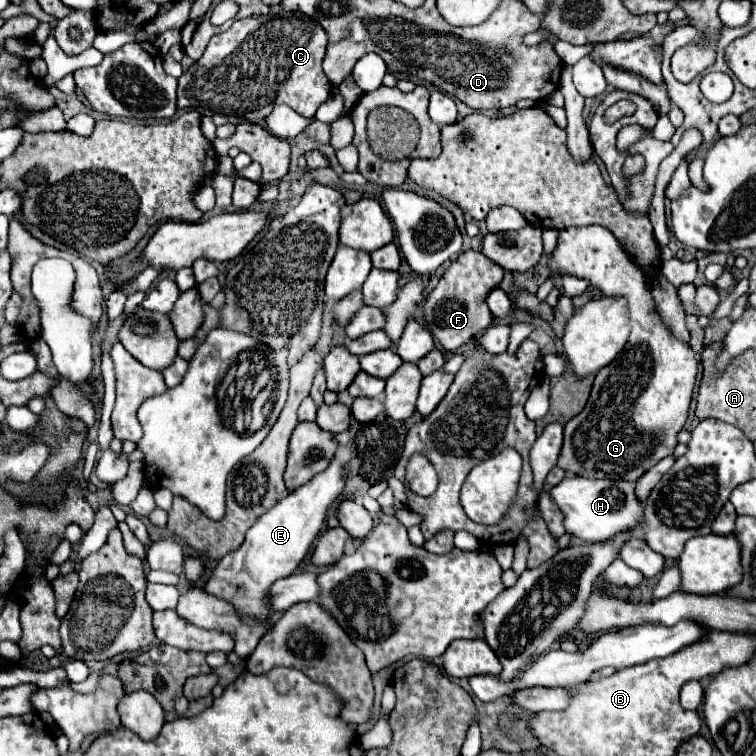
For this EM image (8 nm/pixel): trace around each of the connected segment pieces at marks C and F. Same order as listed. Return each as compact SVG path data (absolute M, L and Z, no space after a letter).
M280 12L266 16L248 16L236 20L226 32L214 34L204 50L202 58L192 64L188 72L178 78L178 108L200 108L206 106L218 114L238 116L252 124L260 124L274 106L286 104L306 118L314 118L318 106L330 96L332 84L322 70L322 58L326 52L326 32L324 28L300 14L300 12Z
M476 250L460 252L460 256L452 262L452 266L442 274L438 286L426 298L424 316L430 332L440 340L440 344L448 352L466 346L486 328L492 326L494 316L486 304L486 298L496 286L500 286L502 280L504 280L504 270Z

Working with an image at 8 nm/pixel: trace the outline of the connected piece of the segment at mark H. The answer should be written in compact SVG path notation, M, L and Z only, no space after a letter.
M566 476L550 490L550 498L564 514L566 532L584 542L608 540L622 530L638 528L642 522L642 504L636 502L632 482L608 482L588 480L582 476Z

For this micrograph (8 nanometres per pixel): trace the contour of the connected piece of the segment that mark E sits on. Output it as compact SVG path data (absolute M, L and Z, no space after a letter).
M336 460L328 466L328 470L320 472L308 484L290 492L288 498L280 500L274 508L262 514L254 526L248 530L244 544L228 552L218 566L208 576L204 590L230 602L244 616L252 616L256 620L264 620L270 616L270 586L278 578L290 576L298 564L304 560L312 542L320 534L320 528L326 520L328 506L340 496L344 488L344 470Z

